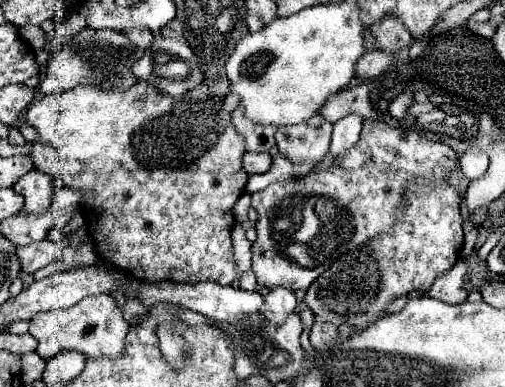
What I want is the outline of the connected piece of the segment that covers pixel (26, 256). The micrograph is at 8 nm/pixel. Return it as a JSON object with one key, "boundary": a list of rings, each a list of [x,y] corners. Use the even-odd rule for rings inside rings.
{"boundary":[[[38,241],[38,243],[30,243],[24,247],[16,247],[16,257],[20,259],[22,271],[26,273],[34,273],[40,267],[56,261],[62,255],[62,245],[54,243],[54,241]]]}

